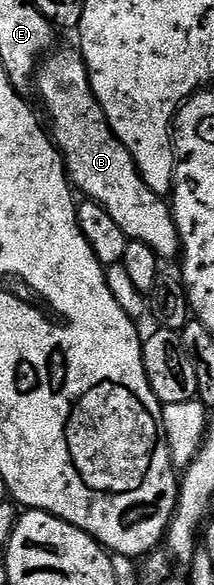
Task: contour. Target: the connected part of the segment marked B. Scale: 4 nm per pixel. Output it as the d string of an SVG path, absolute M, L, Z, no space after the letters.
M76 48L59 49L50 52L40 62L35 74L35 89L41 92L41 101L49 112L49 121L53 124L51 137L57 146L57 152L61 154L61 160L65 162L65 171L69 175L70 182L80 192L82 189L88 200L99 202L103 211L107 211L107 215L111 215L111 219L115 219L115 223L123 227L130 241L147 243L147 247L151 247L151 251L155 251L158 258L176 258L181 252L181 240L170 202L147 187L127 147L123 147L123 143L119 143L119 139L111 131L107 123L107 115L89 82L89 69L85 66L85 60L80 52Z

